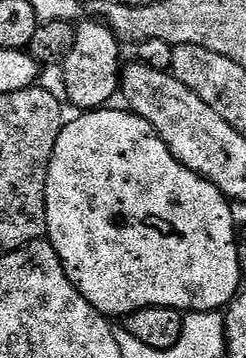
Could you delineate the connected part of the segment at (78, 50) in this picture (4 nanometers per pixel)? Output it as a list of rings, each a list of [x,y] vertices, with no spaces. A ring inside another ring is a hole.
[[[101,21],[86,22],[90,23],[79,22],[77,24],[77,35],[74,44],[71,47],[71,51],[64,58],[64,62],[61,64],[63,66],[62,79],[66,82],[67,96],[65,95],[65,98],[67,100],[70,98],[79,107],[77,110],[82,113],[105,108],[112,95],[120,91],[120,62],[118,63],[118,58],[122,55],[121,49],[123,50],[120,46],[118,36],[105,23]]]

